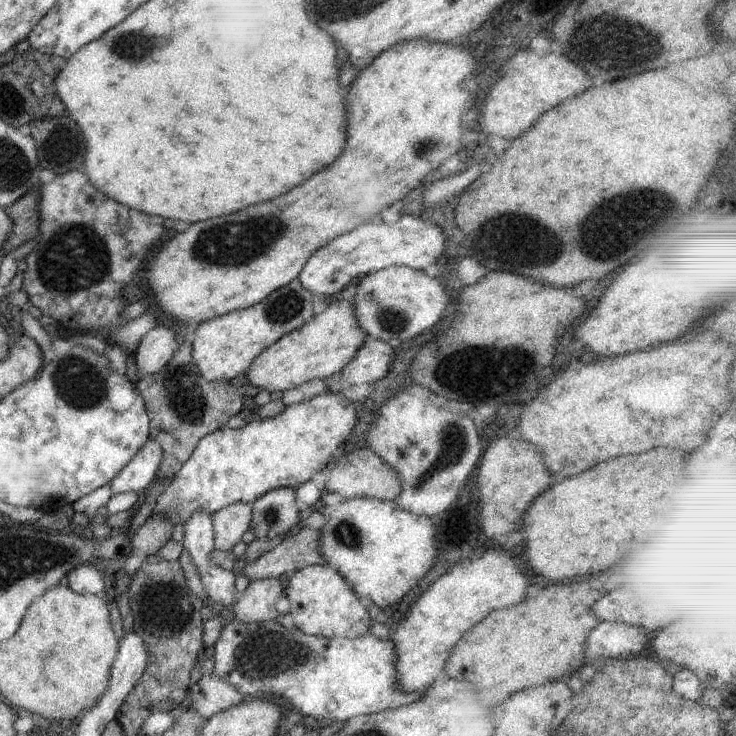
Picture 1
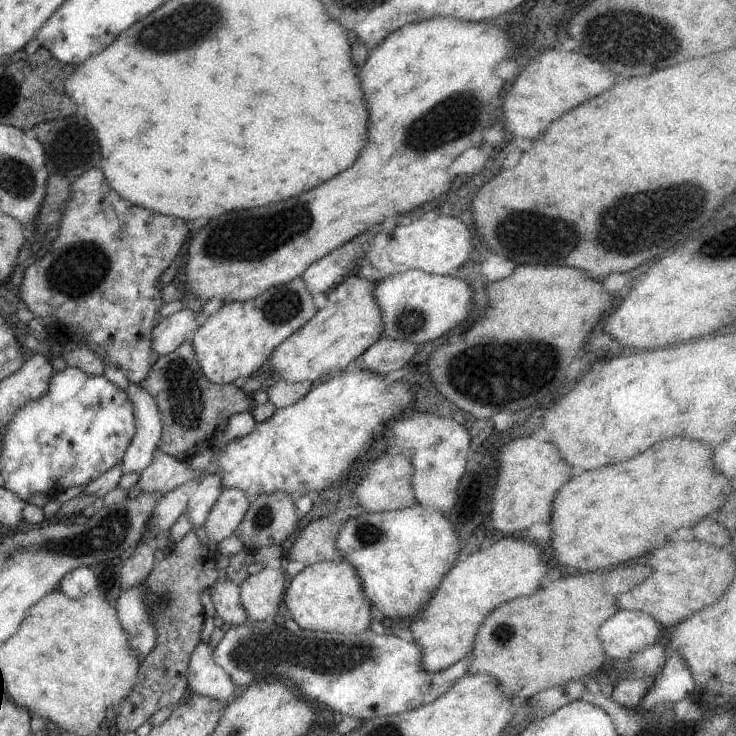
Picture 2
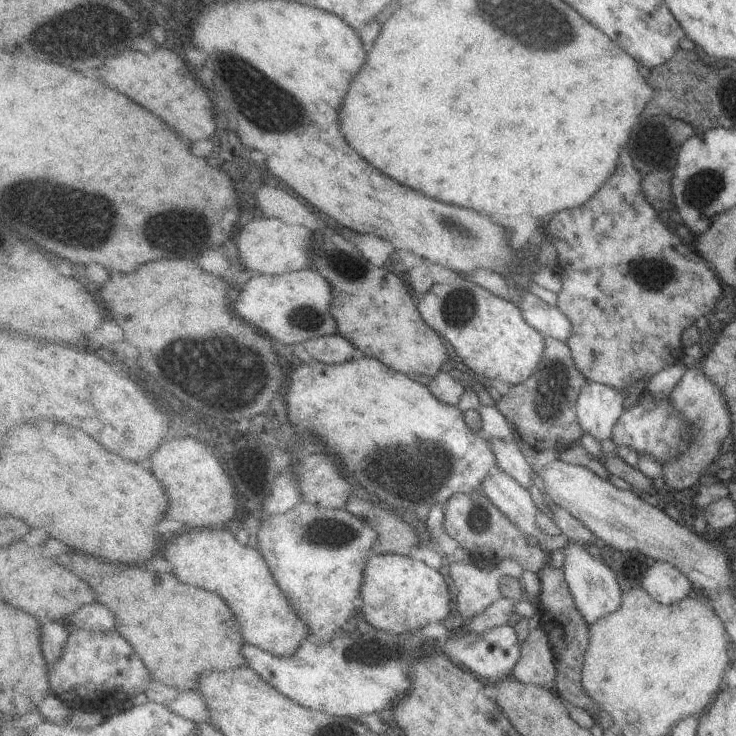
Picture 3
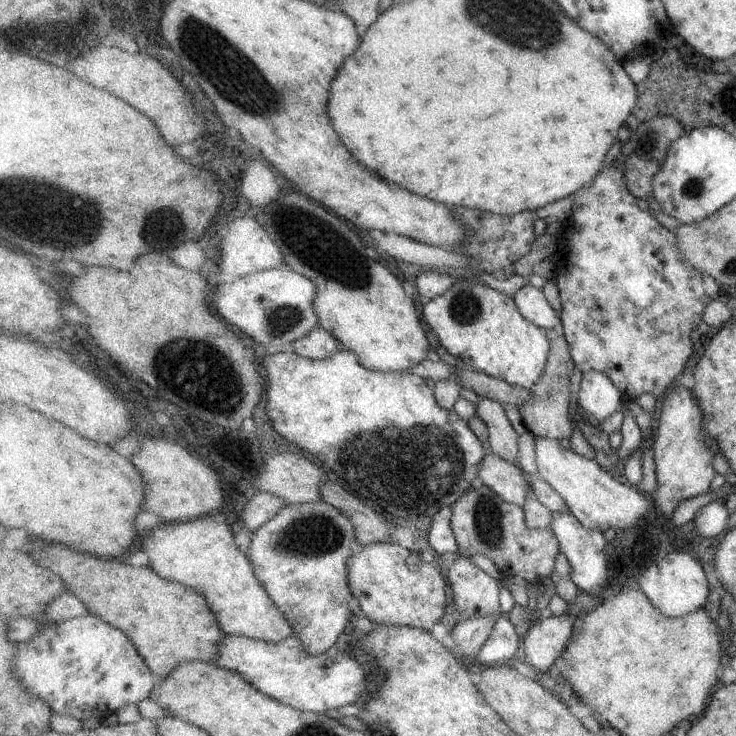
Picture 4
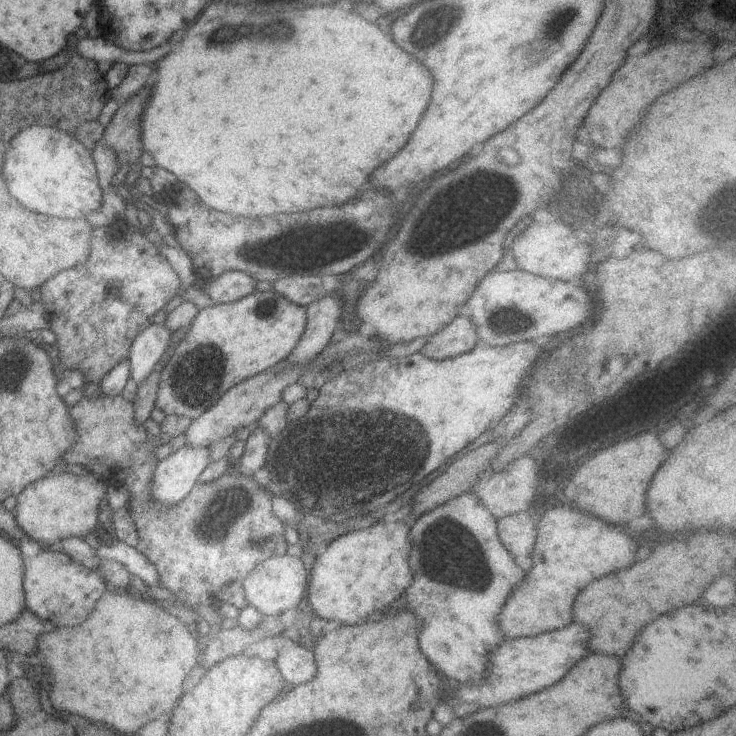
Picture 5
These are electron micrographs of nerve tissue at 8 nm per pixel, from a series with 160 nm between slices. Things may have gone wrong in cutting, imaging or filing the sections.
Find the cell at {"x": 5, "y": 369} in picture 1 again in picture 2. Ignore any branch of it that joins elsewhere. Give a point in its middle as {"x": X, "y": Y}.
{"x": 30, "y": 381}

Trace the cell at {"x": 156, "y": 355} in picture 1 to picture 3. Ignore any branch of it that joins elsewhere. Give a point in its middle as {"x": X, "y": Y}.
{"x": 548, "y": 320}

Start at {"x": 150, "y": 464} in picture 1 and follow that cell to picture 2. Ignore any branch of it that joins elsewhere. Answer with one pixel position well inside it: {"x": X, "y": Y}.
{"x": 148, "y": 432}

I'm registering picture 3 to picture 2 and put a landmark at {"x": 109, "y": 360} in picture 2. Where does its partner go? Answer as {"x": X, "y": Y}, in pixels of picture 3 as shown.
{"x": 626, "y": 360}

